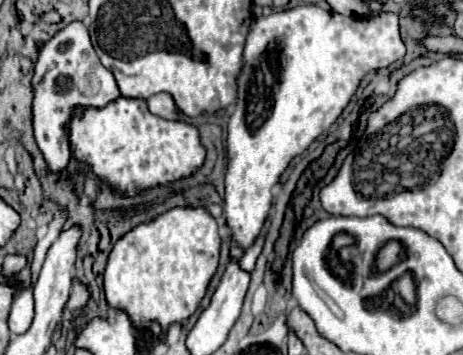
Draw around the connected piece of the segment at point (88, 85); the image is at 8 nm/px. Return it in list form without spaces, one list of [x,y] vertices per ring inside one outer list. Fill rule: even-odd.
[[[82,22],[68,24],[50,42],[42,46],[32,84],[34,84],[32,108],[34,108],[36,142],[48,162],[48,168],[60,174],[66,170],[68,160],[72,156],[68,140],[70,122],[74,118],[80,118],[84,108],[104,108],[112,100],[120,98],[120,90],[112,72],[100,64]]]

